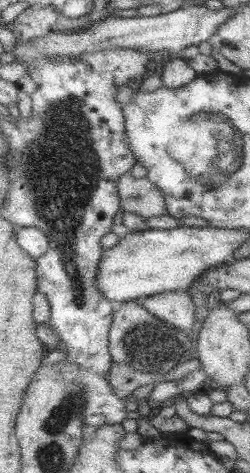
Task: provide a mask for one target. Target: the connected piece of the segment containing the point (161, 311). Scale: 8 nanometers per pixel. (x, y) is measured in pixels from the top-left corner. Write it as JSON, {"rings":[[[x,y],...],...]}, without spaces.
{"rings":[[[179,290],[160,293],[141,302],[146,311],[153,314],[162,323],[193,336],[191,330],[196,321],[196,306],[187,292]]]}

